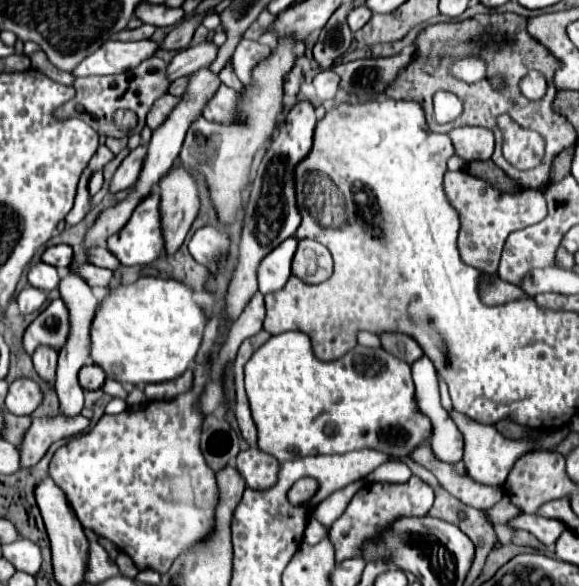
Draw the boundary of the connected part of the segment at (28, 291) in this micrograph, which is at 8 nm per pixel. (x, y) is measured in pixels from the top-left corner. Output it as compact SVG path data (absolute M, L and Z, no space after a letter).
M30 285L24 287L22 289L22 303L20 303L22 315L38 311L44 305L46 299L48 299L48 293L44 293L42 289L36 289L36 287L30 287Z

